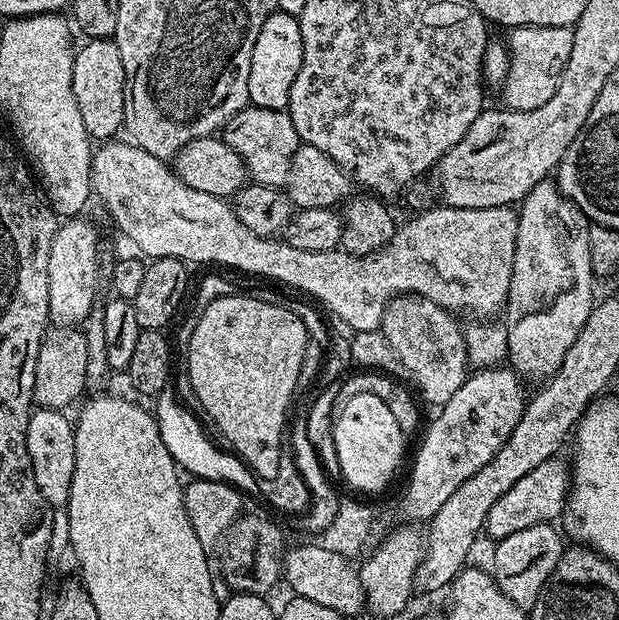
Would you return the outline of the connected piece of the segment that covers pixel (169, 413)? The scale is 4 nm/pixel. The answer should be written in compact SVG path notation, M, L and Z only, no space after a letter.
M173 384L166 385L154 399L154 414L160 437L172 455L175 464L195 478L206 478L209 481L226 481L245 494L257 494L261 490L260 479L237 454L220 449L206 437L197 419L176 399Z

